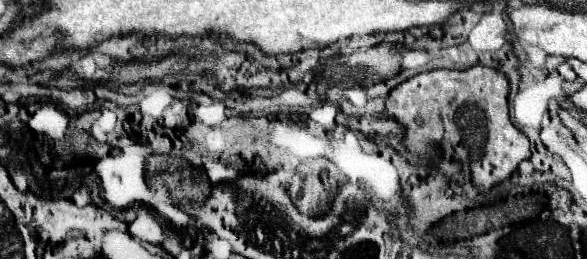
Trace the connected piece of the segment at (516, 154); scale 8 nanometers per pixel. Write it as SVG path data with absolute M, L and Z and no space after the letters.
M472 66L466 70L432 70L432 72L422 72L400 86L396 86L386 100L386 114L396 118L400 124L406 126L404 134L404 144L408 146L410 152L418 156L418 162L426 164L434 158L434 146L442 148L444 142L450 142L452 146L452 158L458 158L464 154L470 164L470 174L472 182L480 188L492 188L496 182L506 180L512 176L512 172L530 158L530 142L528 138L510 122L508 114L508 78L490 66Z

